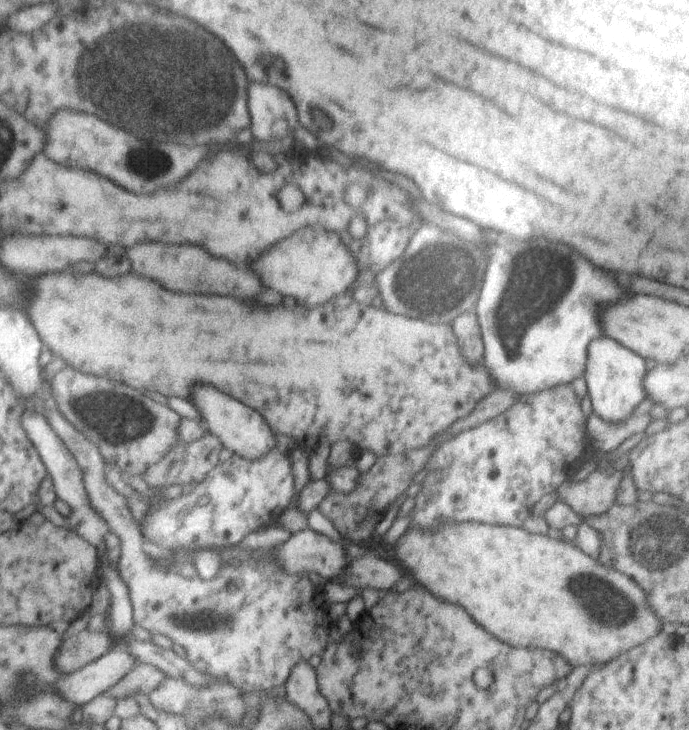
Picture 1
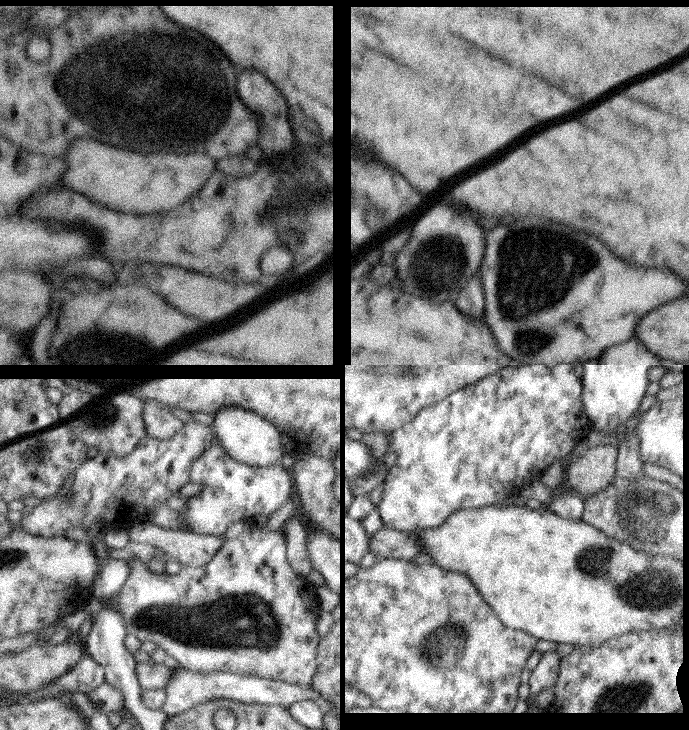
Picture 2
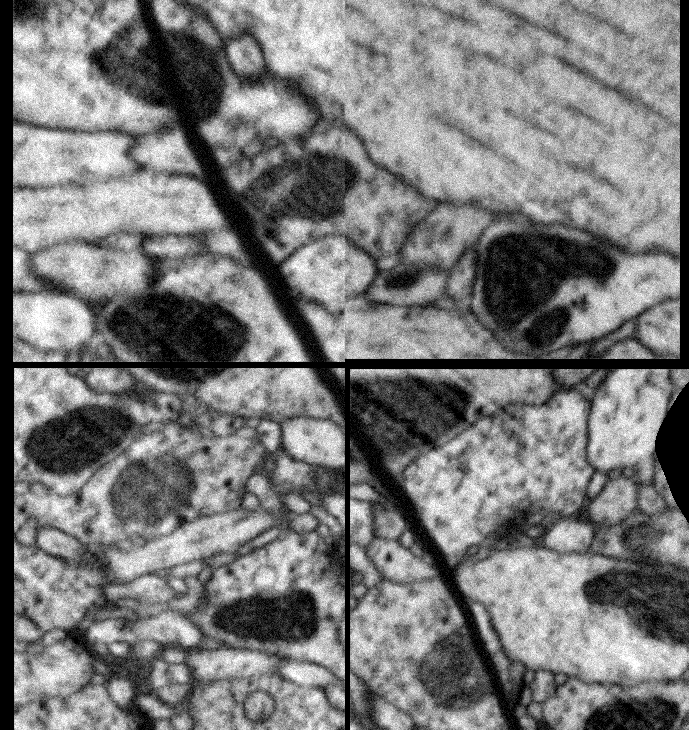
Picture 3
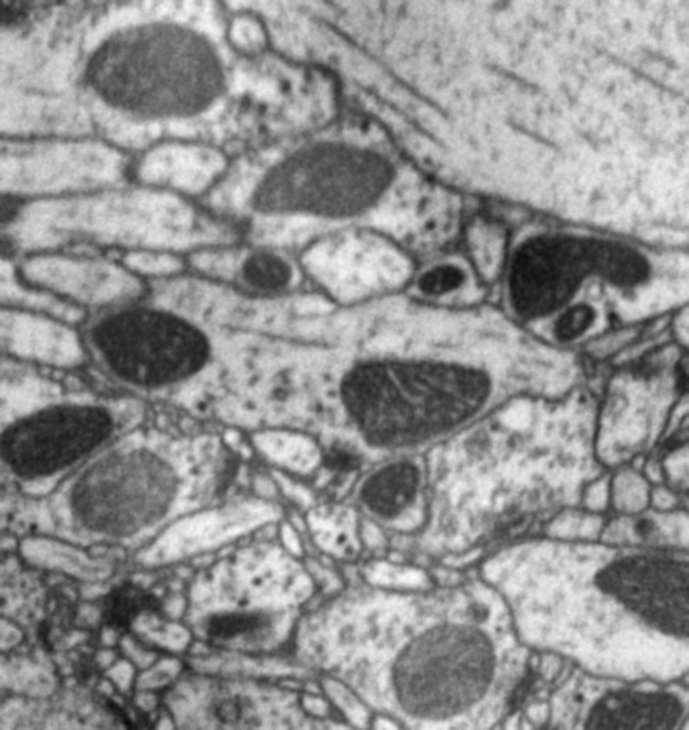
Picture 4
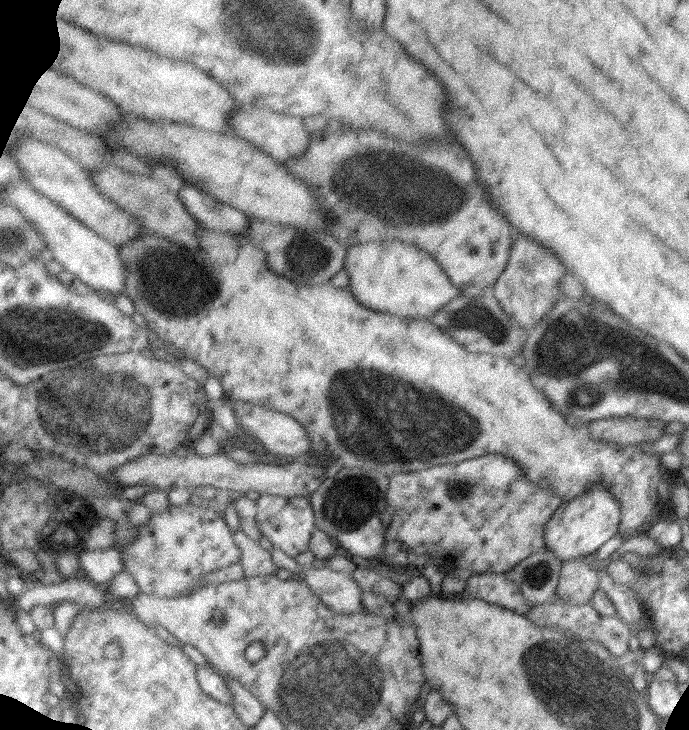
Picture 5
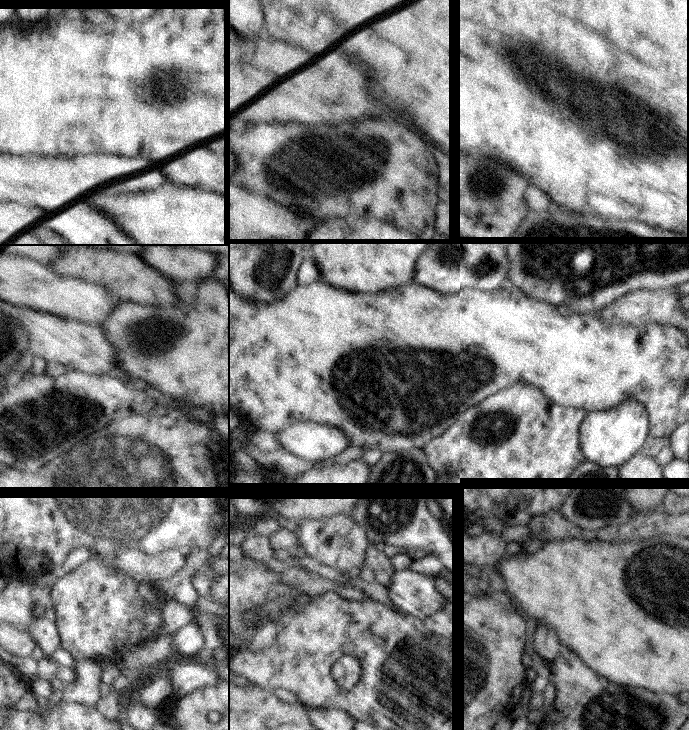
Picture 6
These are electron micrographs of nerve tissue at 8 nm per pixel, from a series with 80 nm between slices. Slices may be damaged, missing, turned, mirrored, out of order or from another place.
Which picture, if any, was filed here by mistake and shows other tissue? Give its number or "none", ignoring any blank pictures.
none

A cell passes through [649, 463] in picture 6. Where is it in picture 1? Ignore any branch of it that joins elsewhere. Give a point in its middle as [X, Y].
[595, 495]

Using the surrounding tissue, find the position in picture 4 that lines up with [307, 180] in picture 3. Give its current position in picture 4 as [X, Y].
[317, 172]

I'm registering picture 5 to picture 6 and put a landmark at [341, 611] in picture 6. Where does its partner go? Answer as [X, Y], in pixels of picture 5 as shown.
[271, 592]

